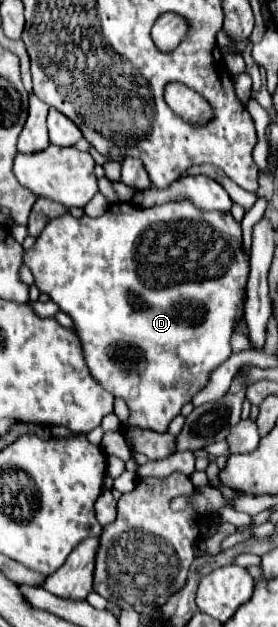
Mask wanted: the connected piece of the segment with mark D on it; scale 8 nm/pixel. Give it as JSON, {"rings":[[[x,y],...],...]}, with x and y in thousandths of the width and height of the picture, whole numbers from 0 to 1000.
{"rings":[[[673,321],[536,333],[406,324],[342,349],[313,343],[270,349],[234,340],[169,356],[83,416],[119,432],[140,464],[169,467],[263,509],[270,528],[299,541],[327,598],[464,646],[471,668],[457,678],[601,687],[615,668],[745,611],[752,595],[831,566],[824,537],[874,502],[896,413],[867,397],[867,359],[824,340],[723,337]]]}

